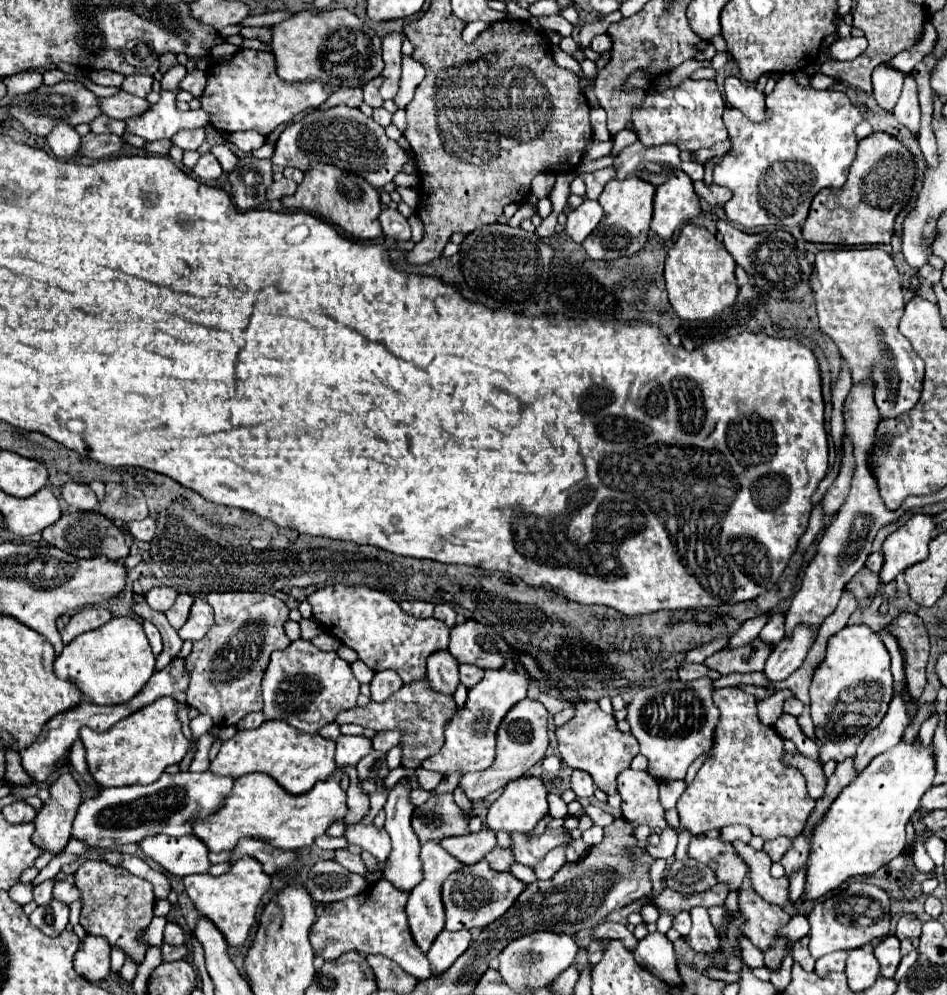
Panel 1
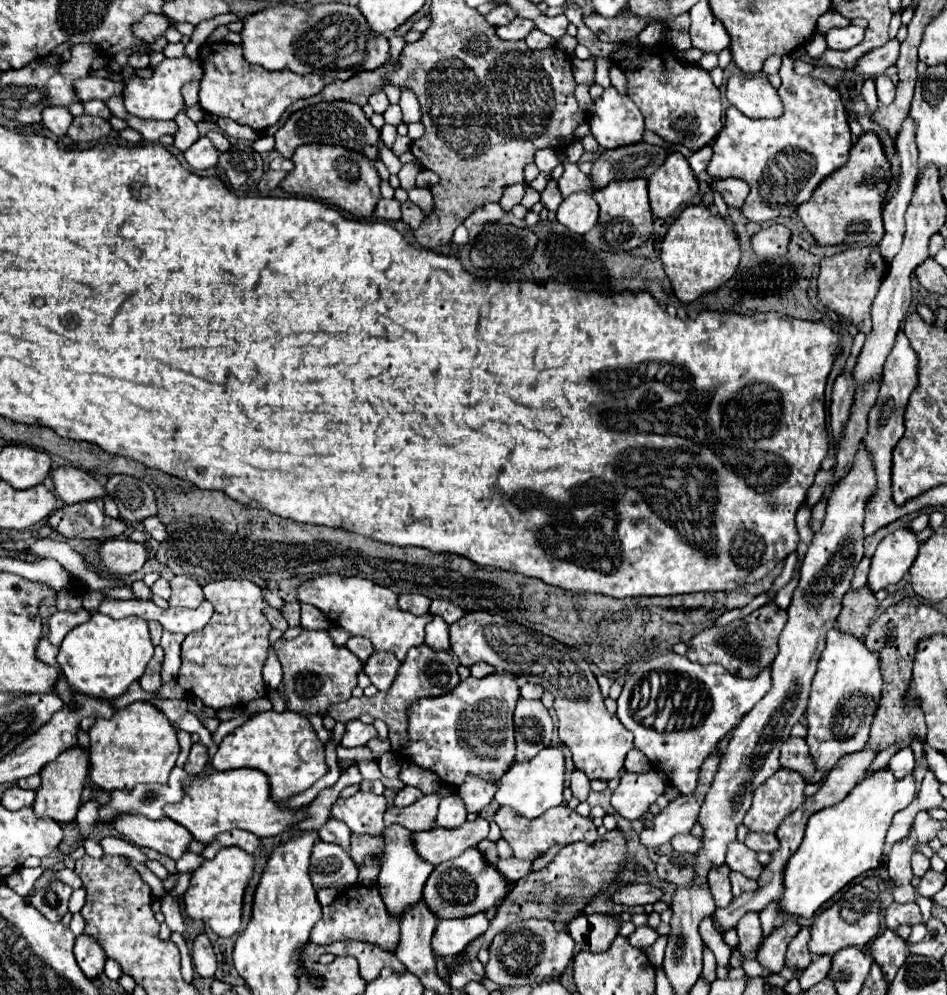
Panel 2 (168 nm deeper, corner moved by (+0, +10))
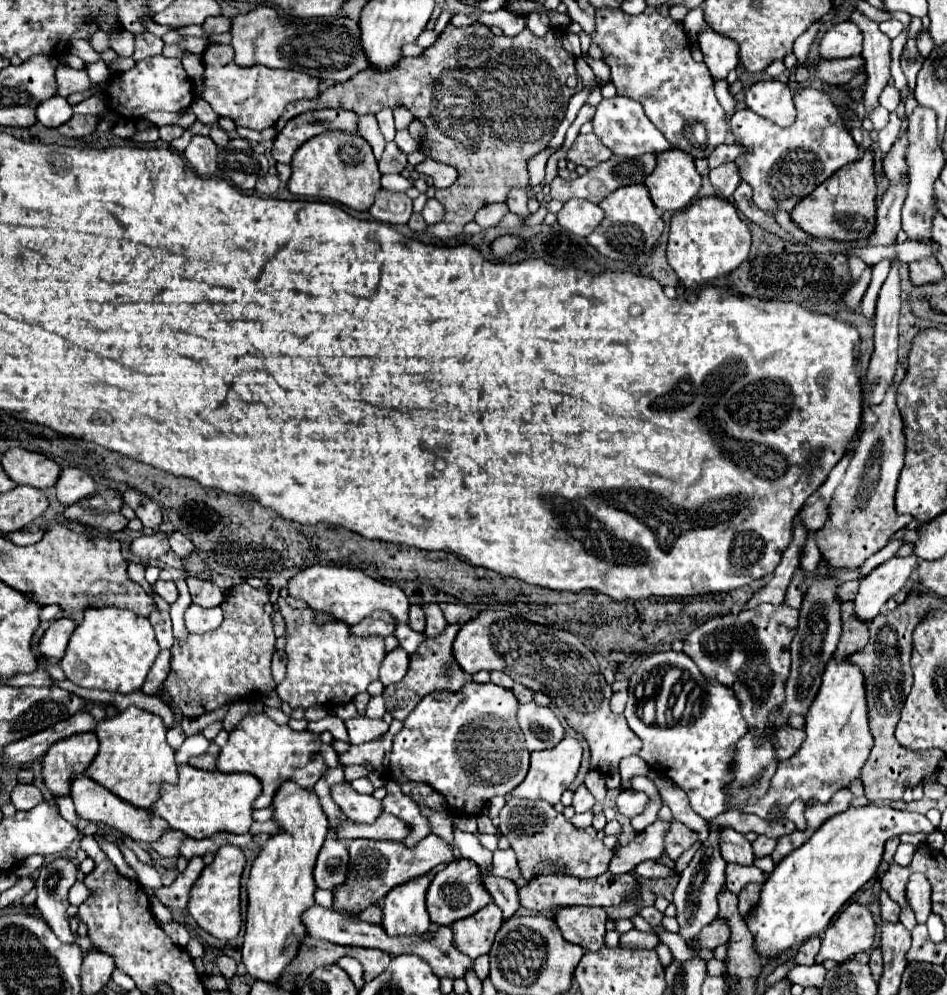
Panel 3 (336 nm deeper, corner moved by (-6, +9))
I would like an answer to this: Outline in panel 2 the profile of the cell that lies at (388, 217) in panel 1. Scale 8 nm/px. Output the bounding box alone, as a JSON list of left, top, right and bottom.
[374,199,400,221]

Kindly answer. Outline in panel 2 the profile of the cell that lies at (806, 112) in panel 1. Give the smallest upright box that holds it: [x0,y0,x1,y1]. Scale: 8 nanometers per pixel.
[708,57,852,223]

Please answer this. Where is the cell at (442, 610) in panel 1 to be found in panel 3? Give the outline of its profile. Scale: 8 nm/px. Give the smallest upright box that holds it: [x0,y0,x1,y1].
[440,604,472,624]

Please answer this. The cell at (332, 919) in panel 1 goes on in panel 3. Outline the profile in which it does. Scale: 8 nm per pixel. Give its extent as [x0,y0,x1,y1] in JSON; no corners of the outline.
[350,906,382,924]

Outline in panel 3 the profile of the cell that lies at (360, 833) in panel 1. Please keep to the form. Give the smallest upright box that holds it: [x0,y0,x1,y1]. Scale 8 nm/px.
[332,782,382,824]

